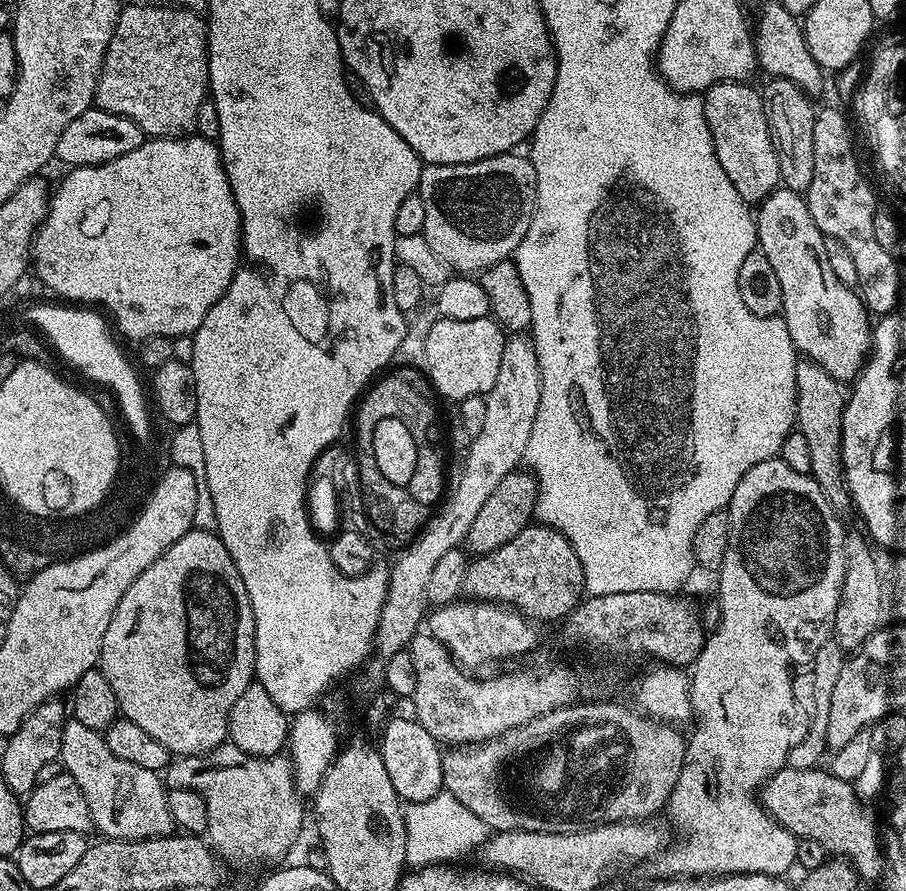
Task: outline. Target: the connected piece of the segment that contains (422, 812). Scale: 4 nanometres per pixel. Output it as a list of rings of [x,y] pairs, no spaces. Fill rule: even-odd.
[[[439,799],[408,804],[403,809],[406,826],[406,858],[405,865],[409,869],[419,870],[427,864],[445,864],[456,862],[459,856],[467,852],[479,850],[490,835],[490,829],[478,814],[470,814],[463,810],[456,812],[440,812]]]

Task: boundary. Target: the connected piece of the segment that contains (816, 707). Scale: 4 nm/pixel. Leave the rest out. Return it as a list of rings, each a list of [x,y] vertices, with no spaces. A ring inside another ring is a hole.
[[[829,640],[819,648],[811,662],[793,677],[792,689],[797,713],[799,716],[807,718],[806,734],[803,736],[802,742],[795,741],[788,752],[788,764],[793,768],[817,767],[823,752],[827,751],[825,736],[830,716],[831,695],[834,694],[835,683],[838,682],[845,659],[846,656],[840,644],[835,640]]]

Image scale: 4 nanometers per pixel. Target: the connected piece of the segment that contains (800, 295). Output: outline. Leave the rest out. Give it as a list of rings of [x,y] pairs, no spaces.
[[[781,186],[760,201],[754,219],[759,251],[770,258],[770,266],[774,266],[774,274],[778,274],[778,286],[782,286],[782,315],[797,353],[822,366],[822,370],[836,380],[855,380],[870,355],[870,313],[853,289],[834,278],[834,270],[830,270],[826,262],[825,236],[818,230],[814,218],[810,218],[807,199]]]

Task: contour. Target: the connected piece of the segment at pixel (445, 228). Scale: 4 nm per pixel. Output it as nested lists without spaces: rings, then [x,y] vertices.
[[[505,154],[465,164],[424,164],[418,194],[426,206],[423,235],[434,254],[449,269],[460,274],[479,274],[499,260],[509,259],[530,230],[536,209],[536,175],[527,155]]]

